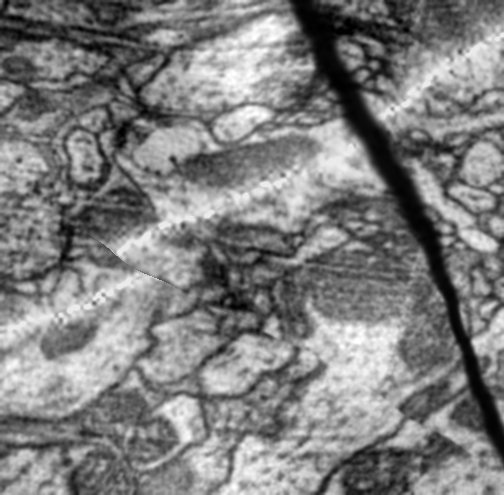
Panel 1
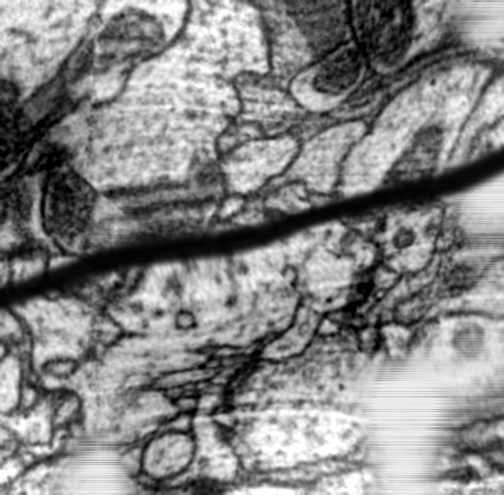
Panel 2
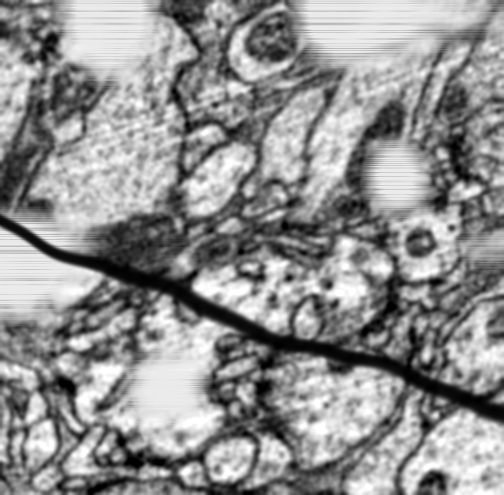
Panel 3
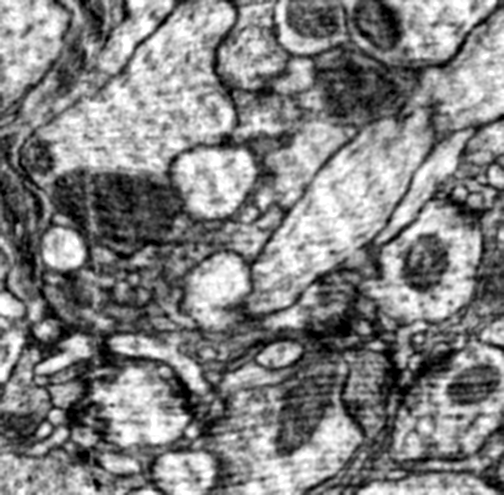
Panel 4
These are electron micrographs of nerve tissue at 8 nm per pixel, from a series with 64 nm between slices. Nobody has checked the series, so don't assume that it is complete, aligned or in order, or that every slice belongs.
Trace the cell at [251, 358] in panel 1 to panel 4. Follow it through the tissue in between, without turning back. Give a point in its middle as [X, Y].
[212, 183]

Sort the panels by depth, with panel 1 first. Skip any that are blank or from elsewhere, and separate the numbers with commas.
1, 2, 3, 4

